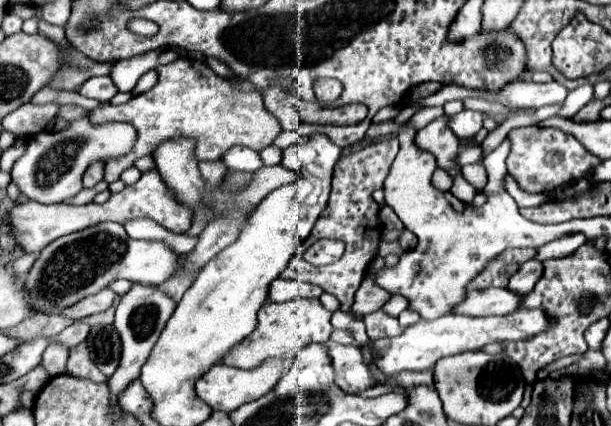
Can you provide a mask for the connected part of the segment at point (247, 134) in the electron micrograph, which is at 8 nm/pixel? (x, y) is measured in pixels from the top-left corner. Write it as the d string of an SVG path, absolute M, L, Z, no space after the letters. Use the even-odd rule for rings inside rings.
M178 58L166 66L158 66L158 84L140 96L134 96L120 106L100 106L92 112L92 122L128 122L136 128L138 140L130 154L108 160L104 180L116 182L120 174L134 166L134 160L152 156L154 150L170 138L192 138L196 142L196 160L222 160L228 148L242 144L256 152L270 146L282 132L274 114L264 108L260 92L242 92L232 88L226 78L216 76L204 62Z

